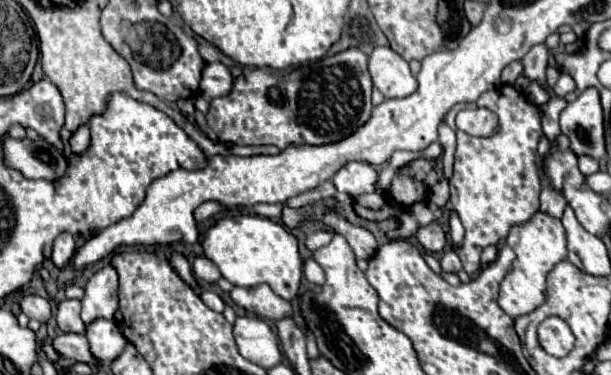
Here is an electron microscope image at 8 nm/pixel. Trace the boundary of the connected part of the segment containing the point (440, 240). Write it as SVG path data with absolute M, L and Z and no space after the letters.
M429 223L421 227L421 231L417 233L417 239L429 253L441 253L445 247L445 233L439 223Z

